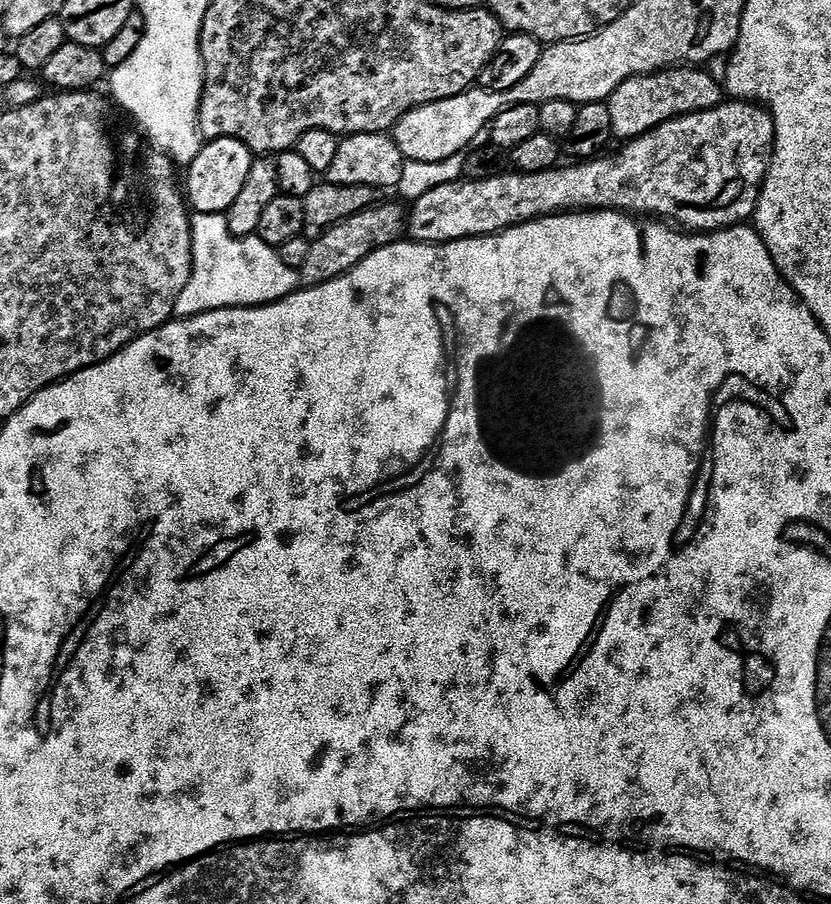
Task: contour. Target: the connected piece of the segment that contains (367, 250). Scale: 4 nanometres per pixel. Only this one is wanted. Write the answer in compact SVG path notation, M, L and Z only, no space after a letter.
M381 202L373 208L362 210L342 222L338 222L332 228L319 233L310 243L310 254L306 262L298 269L300 283L303 287L313 288L319 284L330 282L339 276L345 276L358 262L362 262L374 250L385 248L397 243L405 235L408 222L408 213L403 203L387 204Z

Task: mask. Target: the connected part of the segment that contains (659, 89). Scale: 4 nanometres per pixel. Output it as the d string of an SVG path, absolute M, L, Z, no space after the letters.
M673 66L648 72L645 76L631 76L622 82L622 86L618 86L618 90L614 90L606 101L613 137L620 142L637 140L668 120L705 112L725 103L726 92L721 81L704 71L708 70L700 66Z

